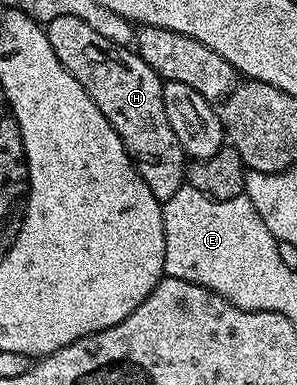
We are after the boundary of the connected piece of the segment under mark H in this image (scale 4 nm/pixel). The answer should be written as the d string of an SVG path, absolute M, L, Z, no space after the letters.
M58 16L50 20L46 24L46 33L50 48L54 48L54 56L58 56L66 72L70 72L70 76L74 76L74 80L78 80L78 84L86 88L90 100L98 104L102 116L106 116L114 132L118 132L122 144L128 149L129 156L135 160L136 170L142 180L146 180L150 192L154 192L154 196L161 203L170 200L170 196L174 196L174 192L178 192L178 188L185 185L186 155L182 144L178 144L178 136L174 136L174 128L170 128L170 120L166 120L166 104L162 100L164 82L154 72L154 68L150 68L150 64L146 64L146 60L142 60L135 49L106 40L106 36L94 32L94 28L90 28L86 20L78 20L78 16Z

